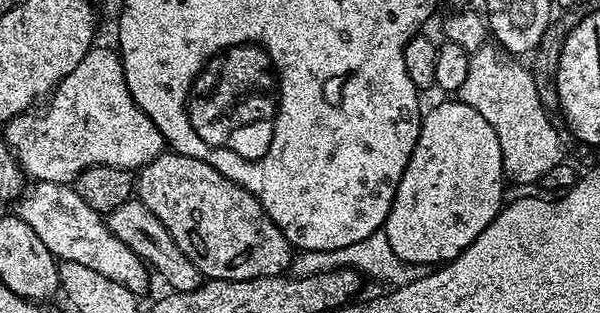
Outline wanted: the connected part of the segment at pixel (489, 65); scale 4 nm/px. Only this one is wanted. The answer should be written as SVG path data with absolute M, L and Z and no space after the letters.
M483 46L475 48L468 66L468 74L464 77L464 86L459 88L457 99L464 101L472 110L480 110L484 114L488 126L496 130L496 138L500 138L500 150L502 151L502 171L507 181L515 180L518 184L535 184L541 181L552 166L564 160L562 154L562 140L558 137L558 132L554 129L551 113L546 111L546 107L540 102L540 94L536 90L536 82L532 78L529 67L522 64L521 59L507 54L498 46Z

